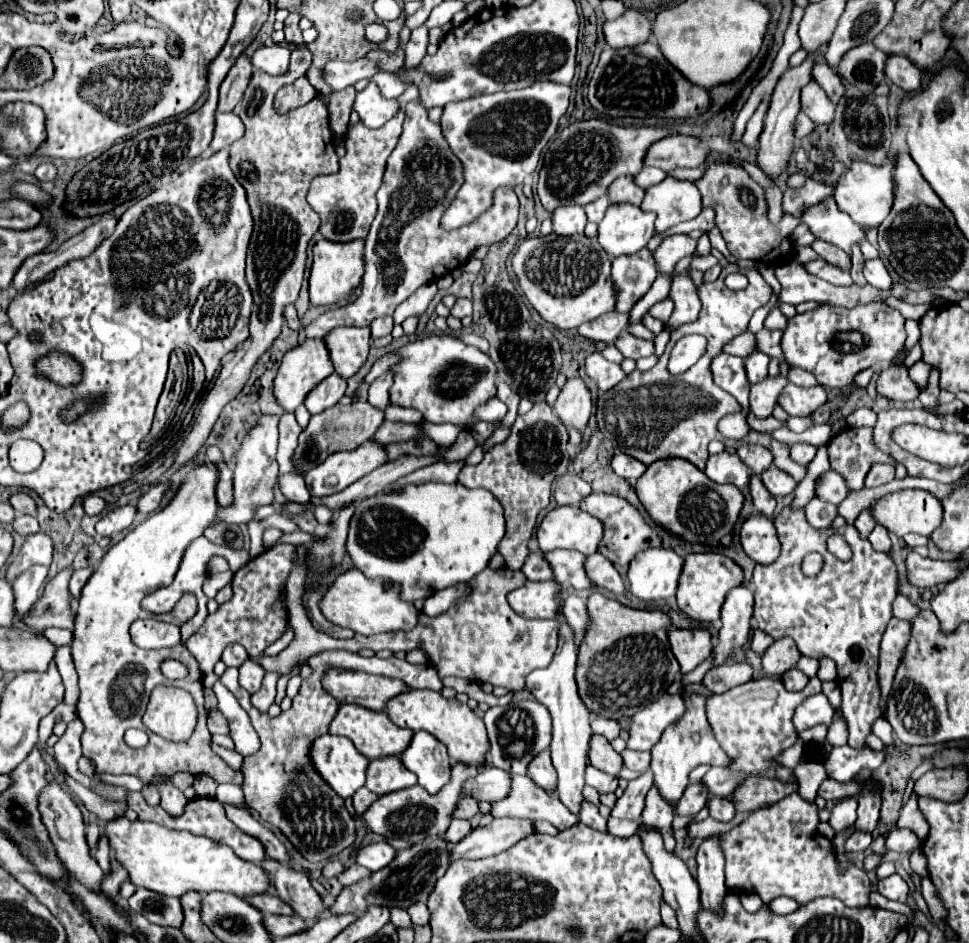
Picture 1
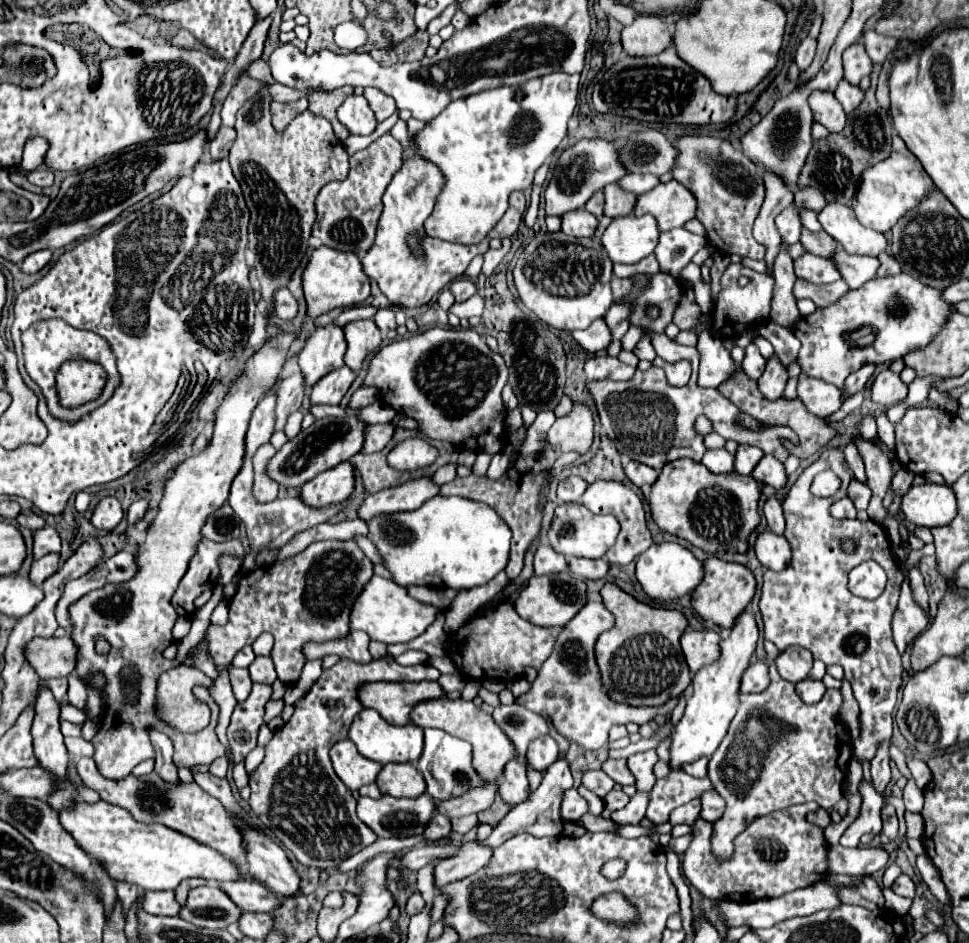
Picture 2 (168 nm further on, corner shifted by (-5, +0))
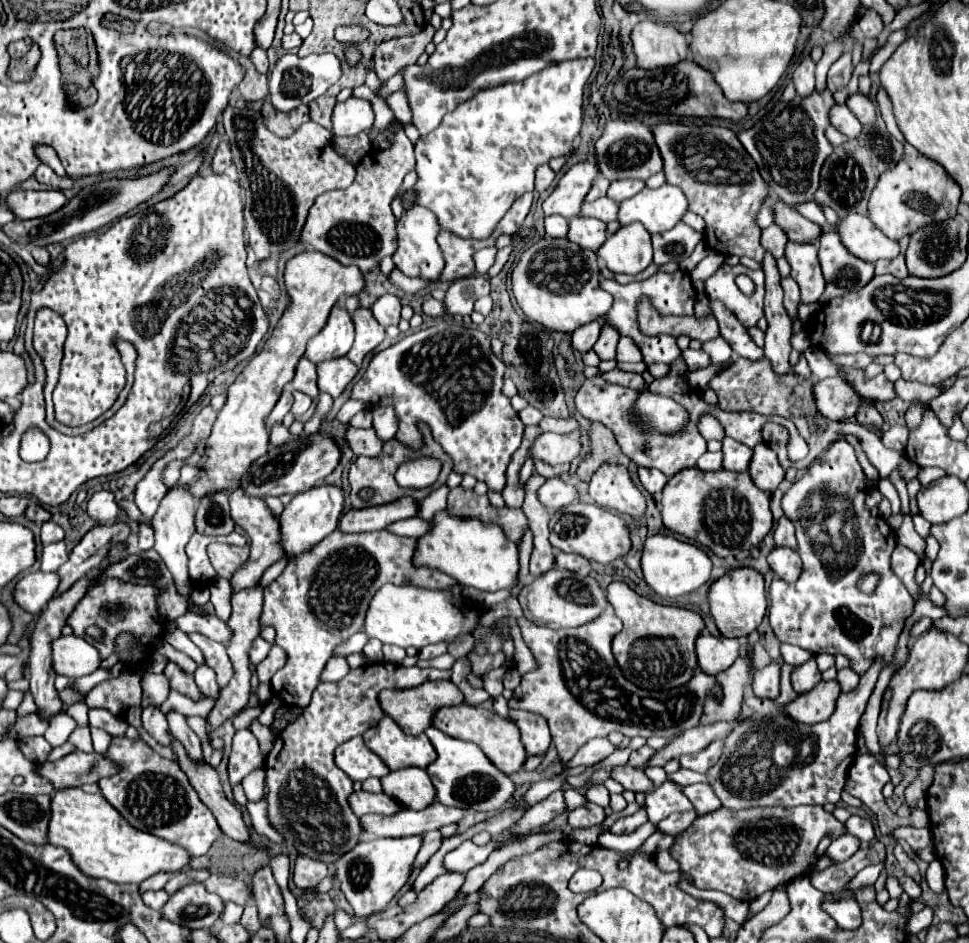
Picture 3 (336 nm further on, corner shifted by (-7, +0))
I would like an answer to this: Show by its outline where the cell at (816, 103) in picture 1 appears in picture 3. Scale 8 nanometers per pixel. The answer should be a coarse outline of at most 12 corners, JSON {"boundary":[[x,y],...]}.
{"boundary":[[846,106],[830,110],[832,126],[848,138],[862,132],[860,120]]}

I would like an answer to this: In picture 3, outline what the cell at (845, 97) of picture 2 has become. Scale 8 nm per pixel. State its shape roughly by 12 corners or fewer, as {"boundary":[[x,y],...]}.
{"boundary":[[858,92],[846,104],[866,126],[876,124],[878,108]]}

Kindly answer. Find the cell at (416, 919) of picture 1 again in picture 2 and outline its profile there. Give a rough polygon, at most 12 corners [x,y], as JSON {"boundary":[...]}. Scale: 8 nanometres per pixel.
{"boundary":[[420,892],[408,898],[408,916],[416,916],[426,908]]}

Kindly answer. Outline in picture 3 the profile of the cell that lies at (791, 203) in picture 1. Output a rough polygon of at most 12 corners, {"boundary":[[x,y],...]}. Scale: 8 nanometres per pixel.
{"boundary":[[776,224],[762,230],[760,244],[776,260],[788,242]]}

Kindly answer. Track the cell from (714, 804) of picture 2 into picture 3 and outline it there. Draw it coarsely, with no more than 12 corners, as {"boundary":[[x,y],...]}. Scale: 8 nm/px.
{"boundary":[[690,784],[684,796],[698,814],[714,812],[722,806],[710,784]]}

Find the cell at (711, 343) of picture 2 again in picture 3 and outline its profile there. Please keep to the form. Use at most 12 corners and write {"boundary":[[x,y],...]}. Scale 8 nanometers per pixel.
{"boundary":[[704,350],[682,352],[682,360],[690,370],[706,368],[710,364]]}

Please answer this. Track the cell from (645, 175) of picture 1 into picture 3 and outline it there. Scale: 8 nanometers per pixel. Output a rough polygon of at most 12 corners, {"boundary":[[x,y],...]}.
{"boundary":[[616,180],[606,196],[620,204],[644,188],[640,180]]}

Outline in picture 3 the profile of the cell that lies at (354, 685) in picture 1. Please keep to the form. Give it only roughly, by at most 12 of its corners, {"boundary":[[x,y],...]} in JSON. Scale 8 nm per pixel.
{"boundary":[[452,680],[384,690],[382,710],[416,736],[464,694]]}

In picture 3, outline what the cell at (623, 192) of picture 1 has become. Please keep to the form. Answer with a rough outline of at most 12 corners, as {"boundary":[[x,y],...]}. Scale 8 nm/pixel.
{"boundary":[[606,196],[584,202],[580,216],[606,224],[616,220],[618,204]]}

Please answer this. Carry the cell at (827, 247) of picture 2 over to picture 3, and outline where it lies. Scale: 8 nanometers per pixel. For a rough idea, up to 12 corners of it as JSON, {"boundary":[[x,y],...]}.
{"boundary":[[782,200],[772,202],[774,222],[792,242],[816,242],[822,228]]}

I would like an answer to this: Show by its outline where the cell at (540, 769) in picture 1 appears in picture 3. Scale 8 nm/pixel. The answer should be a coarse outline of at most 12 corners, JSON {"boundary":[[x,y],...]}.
{"boundary":[[510,710],[526,752],[544,756],[552,742],[540,714]]}

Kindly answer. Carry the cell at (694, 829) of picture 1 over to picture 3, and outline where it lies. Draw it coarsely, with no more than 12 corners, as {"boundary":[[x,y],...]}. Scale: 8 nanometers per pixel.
{"boundary":[[668,850],[654,856],[662,872],[676,872],[678,862]]}

